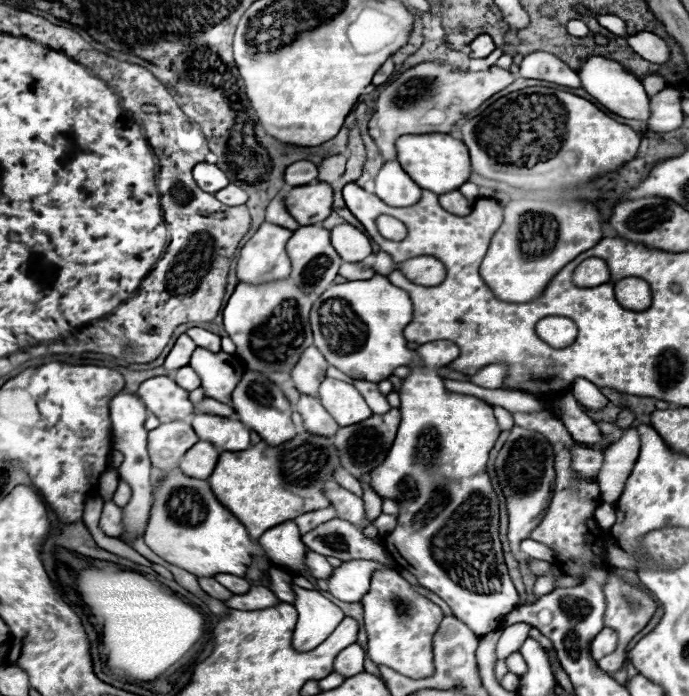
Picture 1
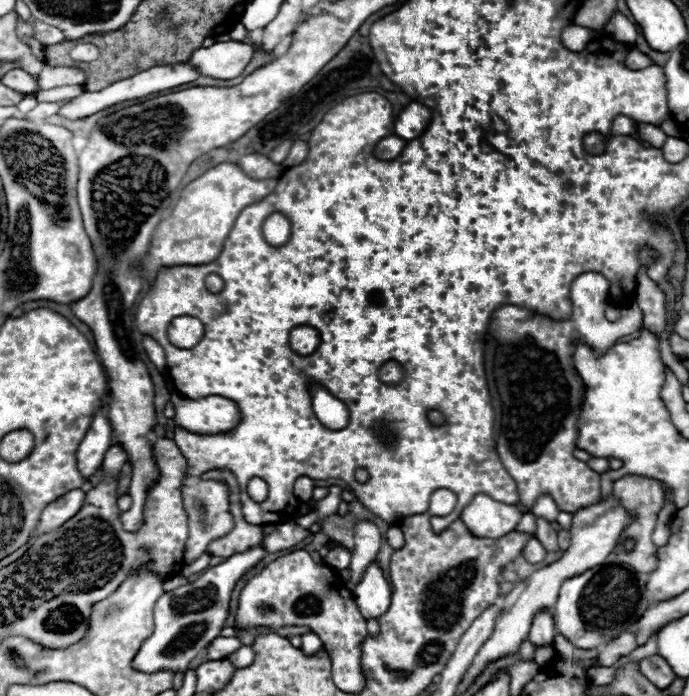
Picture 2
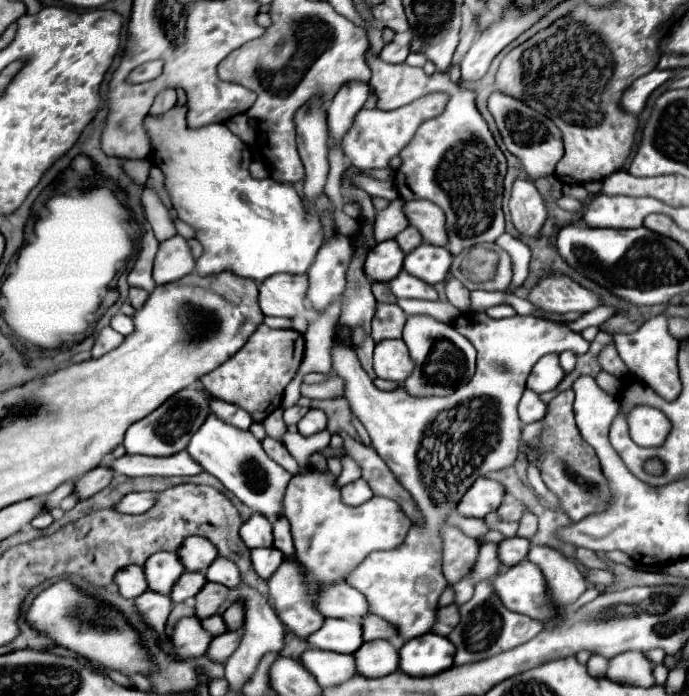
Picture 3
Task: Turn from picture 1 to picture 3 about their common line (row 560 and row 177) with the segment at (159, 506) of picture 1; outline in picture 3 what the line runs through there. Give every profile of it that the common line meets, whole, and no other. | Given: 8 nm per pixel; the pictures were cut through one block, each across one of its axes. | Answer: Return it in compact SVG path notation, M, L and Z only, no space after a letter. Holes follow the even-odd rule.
M186 106L172 108L158 118L148 116L146 130L152 138L152 160L166 174L166 188L178 218L198 228L198 240L204 246L204 254L196 260L198 276L232 272L240 278L250 278L260 284L274 272L302 274L310 268L314 254L322 246L322 226L318 224L318 216L314 216L314 220L306 220L306 216L302 216L302 200L292 184L282 184L272 178L250 178L248 166L252 160L252 150L248 144L232 134L224 124L208 124L196 130L188 128Z

